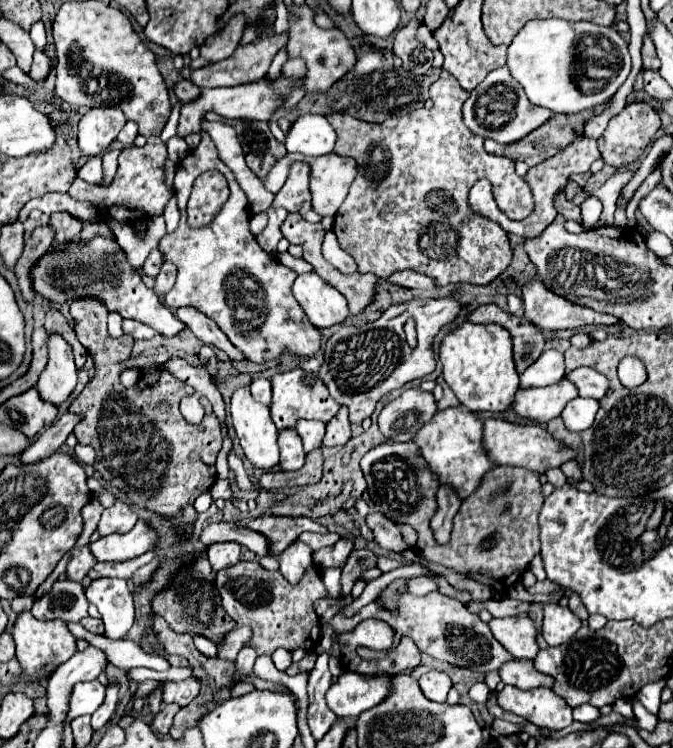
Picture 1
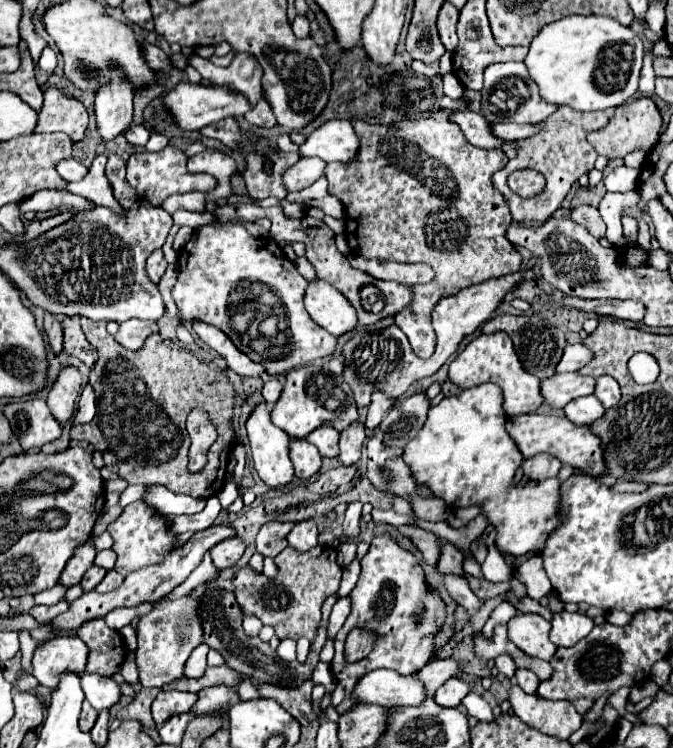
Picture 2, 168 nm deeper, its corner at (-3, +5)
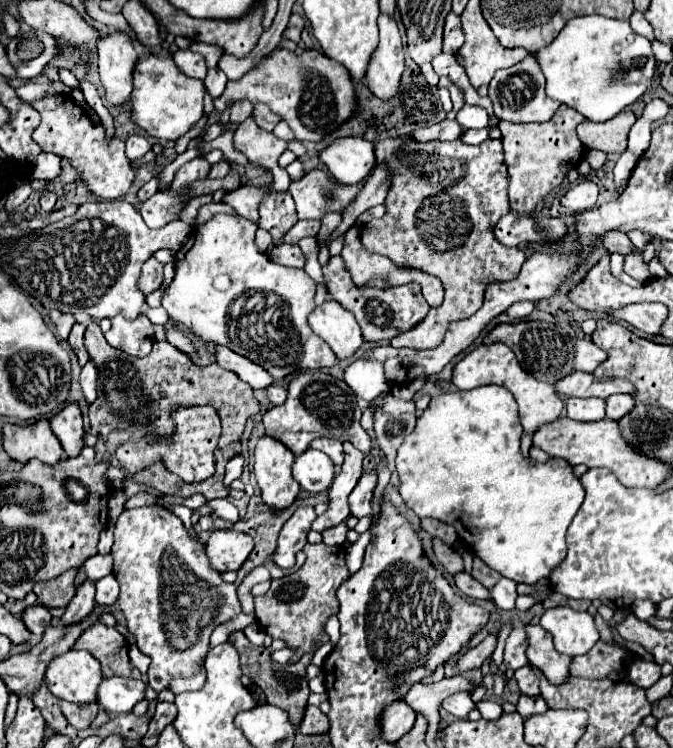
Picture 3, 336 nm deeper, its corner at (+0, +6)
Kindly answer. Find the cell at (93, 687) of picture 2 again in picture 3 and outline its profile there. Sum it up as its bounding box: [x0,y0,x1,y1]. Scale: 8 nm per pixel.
[96,677,144,713]

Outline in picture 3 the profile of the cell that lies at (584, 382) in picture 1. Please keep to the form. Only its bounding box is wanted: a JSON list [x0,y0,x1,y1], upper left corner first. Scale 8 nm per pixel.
[606,393,634,421]

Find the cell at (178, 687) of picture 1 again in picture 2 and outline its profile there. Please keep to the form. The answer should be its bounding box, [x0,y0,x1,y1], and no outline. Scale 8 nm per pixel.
[153,690,195,726]

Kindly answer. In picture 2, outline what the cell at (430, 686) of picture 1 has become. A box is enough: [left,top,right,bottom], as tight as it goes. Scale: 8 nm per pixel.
[435,678,471,708]

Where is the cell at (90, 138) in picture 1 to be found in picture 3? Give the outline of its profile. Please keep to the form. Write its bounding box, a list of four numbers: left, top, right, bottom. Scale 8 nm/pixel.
[98,33,138,107]

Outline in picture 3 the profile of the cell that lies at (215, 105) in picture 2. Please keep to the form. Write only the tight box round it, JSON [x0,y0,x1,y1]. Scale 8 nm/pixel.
[130,53,205,141]

